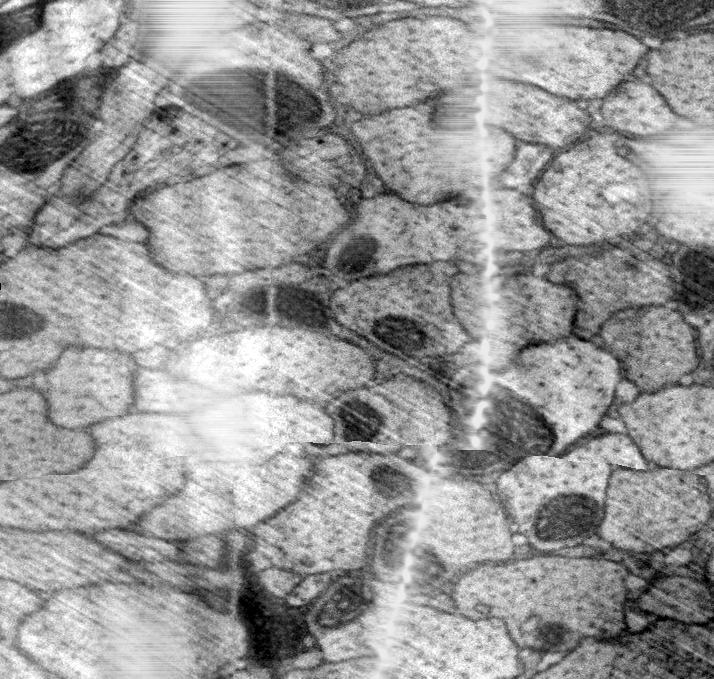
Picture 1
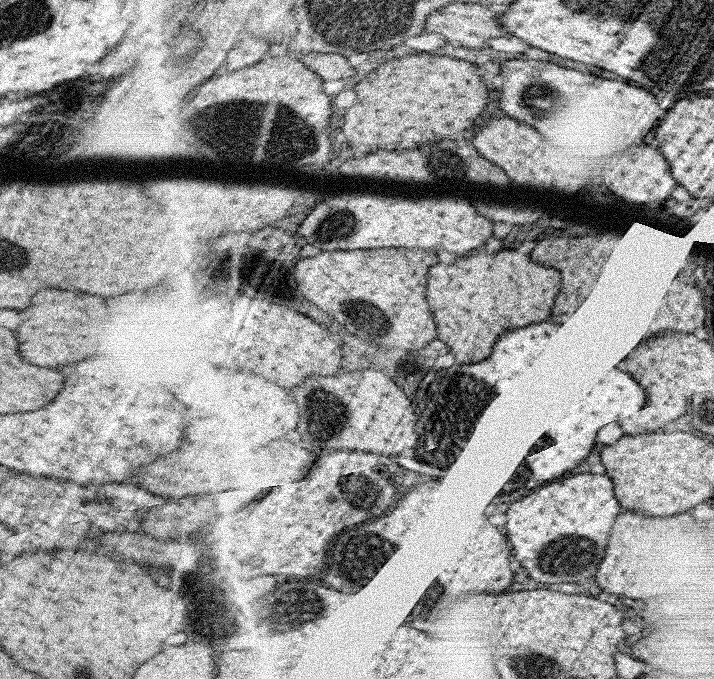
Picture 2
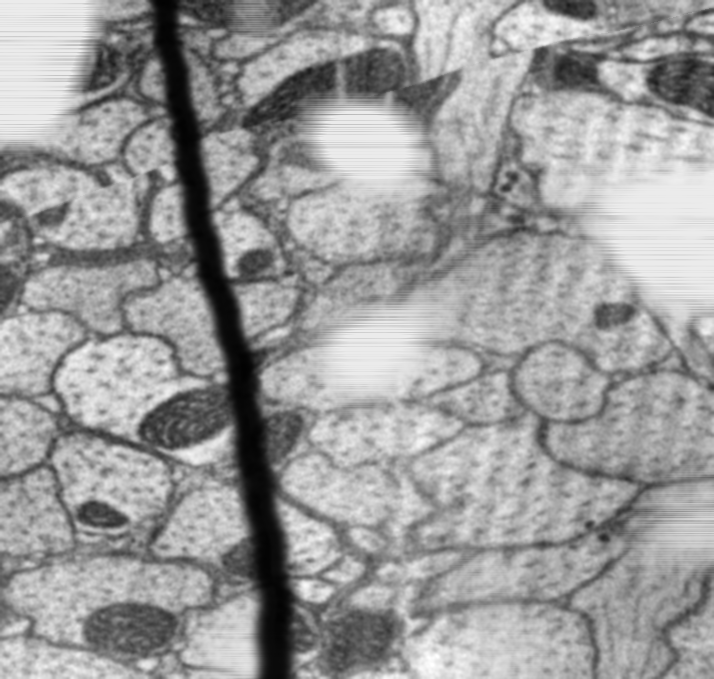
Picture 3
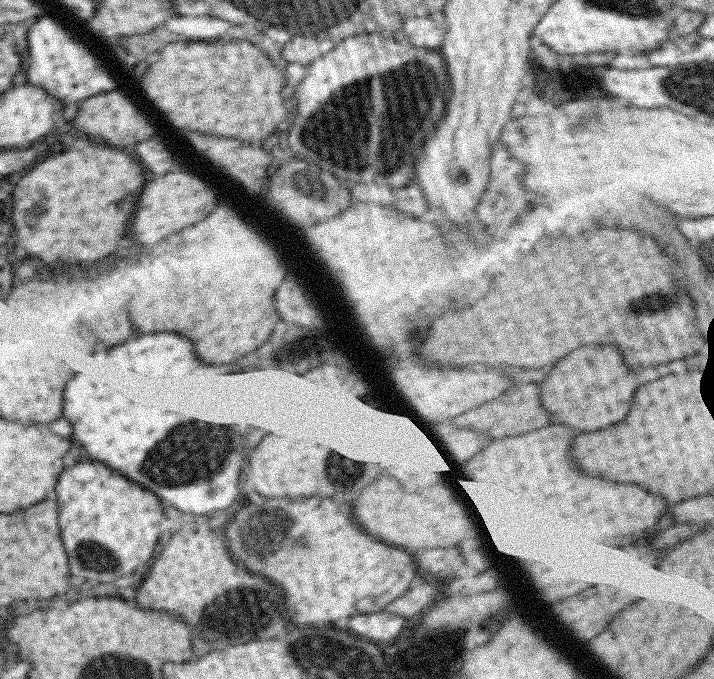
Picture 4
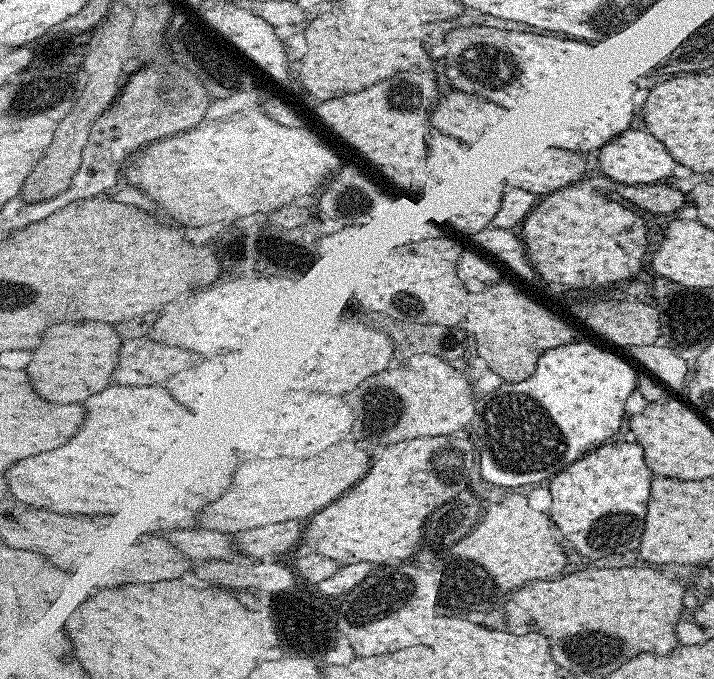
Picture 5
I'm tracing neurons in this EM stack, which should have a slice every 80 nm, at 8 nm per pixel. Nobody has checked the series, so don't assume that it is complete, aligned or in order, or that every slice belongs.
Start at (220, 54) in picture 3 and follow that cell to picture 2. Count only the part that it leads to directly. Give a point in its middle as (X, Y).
(330, 66)

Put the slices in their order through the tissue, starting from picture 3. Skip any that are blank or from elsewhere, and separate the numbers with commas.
3, 4, 5, 2, 1

